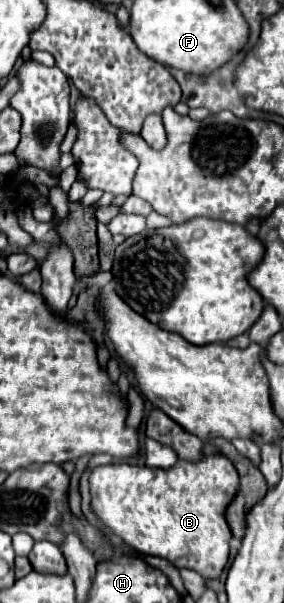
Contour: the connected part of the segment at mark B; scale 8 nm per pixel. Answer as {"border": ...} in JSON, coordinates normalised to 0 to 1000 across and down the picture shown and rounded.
{"border":[[[736,753],[694,766],[623,763],[602,776],[525,776],[461,773],[440,766],[342,773],[313,789],[320,842],[356,866],[419,889],[447,905],[496,919],[532,919],[595,929],[623,942],[665,942],[701,949],[715,959],[771,959],[806,925],[813,879],[792,866],[792,842],[820,829],[842,806],[827,773],[785,753]]]}

